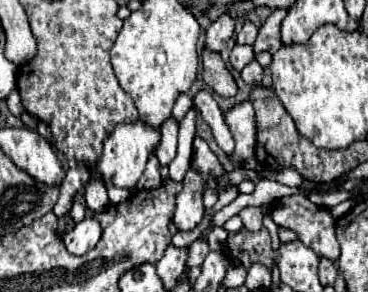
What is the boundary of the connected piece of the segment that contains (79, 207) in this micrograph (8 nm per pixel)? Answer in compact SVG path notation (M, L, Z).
M78 194L74 204L72 204L72 210L70 210L70 216L74 218L74 222L82 222L84 216L86 216L86 204L84 204L84 198Z

